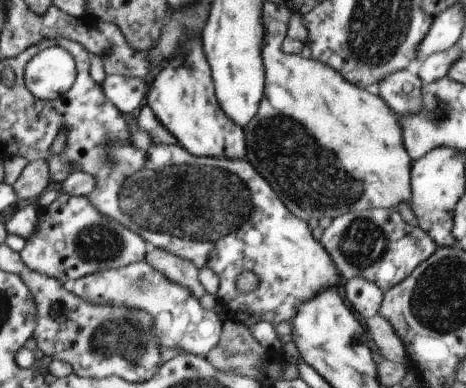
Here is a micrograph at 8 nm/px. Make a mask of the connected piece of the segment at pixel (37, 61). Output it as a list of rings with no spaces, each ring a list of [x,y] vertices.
[[[54,45],[29,59],[24,79],[34,96],[53,101],[68,92],[78,76],[76,60],[69,48]]]

